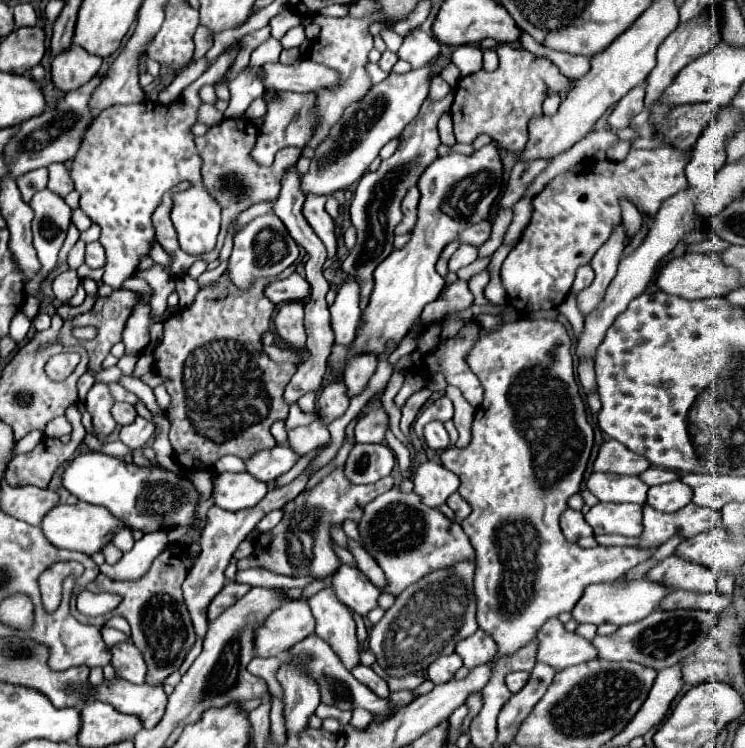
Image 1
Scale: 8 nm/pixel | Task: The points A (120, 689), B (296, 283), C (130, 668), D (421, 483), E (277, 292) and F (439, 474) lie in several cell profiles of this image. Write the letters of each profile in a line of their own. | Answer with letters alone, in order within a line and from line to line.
A
B E
C
D F

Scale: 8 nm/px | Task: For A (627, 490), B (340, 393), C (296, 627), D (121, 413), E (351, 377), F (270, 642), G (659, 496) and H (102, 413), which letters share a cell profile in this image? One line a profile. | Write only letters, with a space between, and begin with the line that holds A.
A
B
C F
D
E
G
H

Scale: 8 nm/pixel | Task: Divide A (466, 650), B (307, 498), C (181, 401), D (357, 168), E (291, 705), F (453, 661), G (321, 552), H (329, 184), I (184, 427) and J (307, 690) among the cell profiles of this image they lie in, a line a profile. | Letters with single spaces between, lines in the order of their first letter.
A
B G
C I
D H
E J
F

